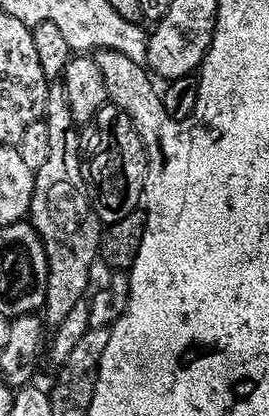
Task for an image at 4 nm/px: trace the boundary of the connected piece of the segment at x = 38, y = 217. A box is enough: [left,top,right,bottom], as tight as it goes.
[29,83,101,327]

